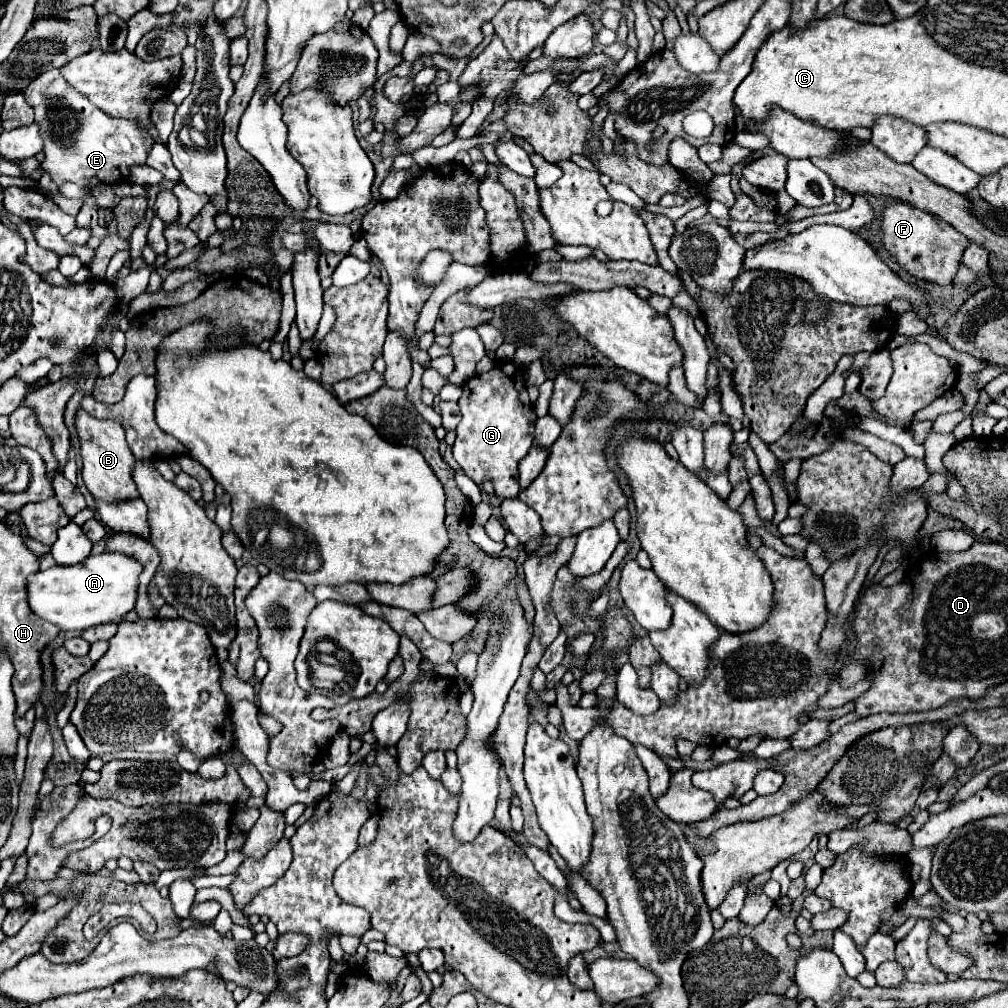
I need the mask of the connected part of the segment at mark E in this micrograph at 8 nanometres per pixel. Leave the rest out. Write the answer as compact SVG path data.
M51 69L33 79L23 93L27 103L35 109L35 123L41 127L45 153L41 167L49 171L57 185L71 181L79 187L93 189L99 183L123 183L129 179L129 165L143 165L147 151L155 143L141 133L133 121L113 119L97 109L83 93L63 81L59 69Z

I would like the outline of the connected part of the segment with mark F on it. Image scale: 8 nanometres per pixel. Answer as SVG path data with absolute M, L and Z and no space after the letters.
M891 203L881 215L883 247L899 261L899 265L917 279L927 279L937 285L949 285L957 273L957 265L969 239L945 221L921 211L909 203Z

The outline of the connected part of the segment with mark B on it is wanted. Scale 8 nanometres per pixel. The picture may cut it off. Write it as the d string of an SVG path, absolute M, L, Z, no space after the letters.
M77 409L75 429L81 443L81 461L83 461L81 475L91 495L105 501L123 501L123 499L139 497L137 487L131 479L135 457L125 441L125 429L117 421L95 419L85 409Z

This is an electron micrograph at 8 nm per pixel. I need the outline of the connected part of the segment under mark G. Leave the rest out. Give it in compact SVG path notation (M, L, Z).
M495 365L491 371L471 377L461 389L463 395L458 405L463 419L457 425L457 439L453 443L455 461L477 485L491 481L499 497L515 497L519 493L517 465L533 445L537 419L523 373L507 373L501 365Z

